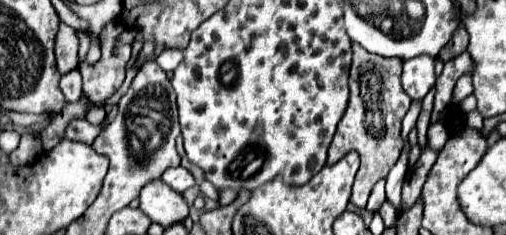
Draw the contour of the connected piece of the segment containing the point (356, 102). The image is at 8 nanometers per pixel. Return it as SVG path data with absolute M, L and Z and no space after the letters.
M353 43L353 65L351 65L351 77L349 77L349 87L351 87L349 109L345 111L345 117L339 121L337 133L329 147L327 165L337 163L349 151L359 153L361 167L357 171L353 195L351 195L351 203L359 209L365 207L375 183L387 177L389 169L395 165L403 149L401 121L411 101L409 97L405 97L405 91L401 87L401 65L403 61L397 61L397 57L393 59L377 57L377 55L365 53L365 49Z

